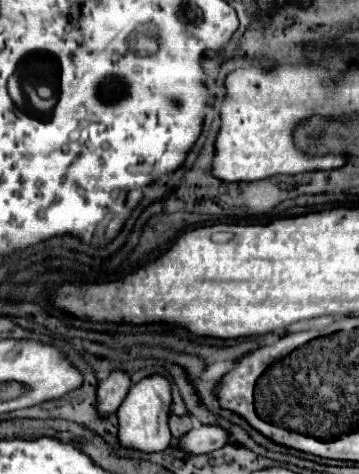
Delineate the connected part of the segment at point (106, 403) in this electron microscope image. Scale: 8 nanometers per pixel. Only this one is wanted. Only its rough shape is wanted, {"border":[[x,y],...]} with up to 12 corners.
{"border":[[114,370],[98,384],[98,414],[118,410],[130,390],[130,376]]}

